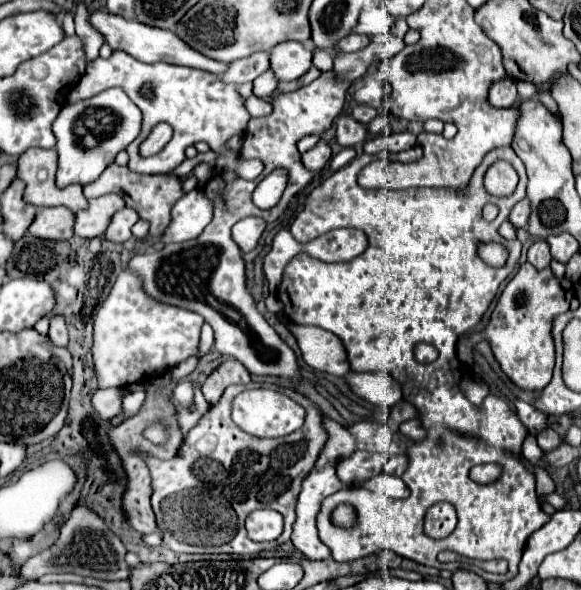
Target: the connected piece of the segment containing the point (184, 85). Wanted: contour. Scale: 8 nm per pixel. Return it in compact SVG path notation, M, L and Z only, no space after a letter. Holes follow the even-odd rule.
M114 51L108 59L94 59L88 63L86 73L80 77L78 85L74 87L72 95L68 97L68 103L74 103L78 99L94 97L100 91L108 87L120 87L124 93L140 107L144 121L142 121L142 131L138 139L134 139L128 145L128 167L134 173L170 173L174 171L182 161L184 161L184 149L188 145L194 145L198 141L206 141L212 151L218 155L216 157L216 173L236 173L242 179L253 180L257 178L264 166L258 159L242 160L236 151L228 147L228 141L232 135L242 135L246 129L246 123L250 119L248 111L244 109L244 99L238 93L236 85L220 81L218 75L206 73L200 69L190 69L190 67L180 67L180 65L170 65L170 63L142 63L128 53ZM144 87L150 87L150 97L144 95ZM166 121L172 129L174 135L172 139L164 145L164 149L156 155L142 157L140 155L140 145L148 139L150 131Z

